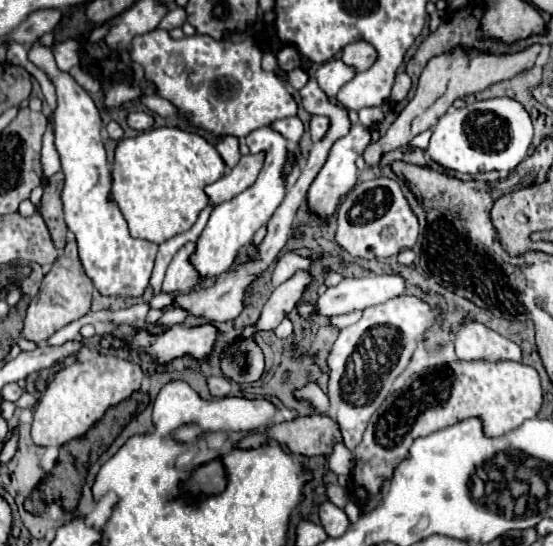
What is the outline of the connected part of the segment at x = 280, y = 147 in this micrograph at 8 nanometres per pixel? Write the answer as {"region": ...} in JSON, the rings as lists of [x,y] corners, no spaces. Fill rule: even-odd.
{"region":[[[270,125],[256,129],[246,137],[246,145],[250,147],[250,153],[266,151],[266,161],[252,187],[248,187],[246,191],[236,195],[232,201],[226,201],[212,211],[202,235],[196,241],[196,251],[190,257],[190,263],[194,265],[196,273],[202,279],[222,277],[232,267],[238,251],[252,241],[254,233],[262,225],[268,223],[268,219],[274,215],[276,207],[282,203],[284,193],[286,193],[284,175],[282,175],[282,165],[286,159],[286,143],[288,141],[278,131],[274,131]]]}

